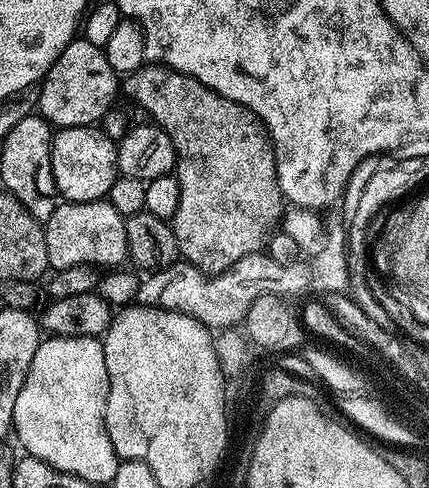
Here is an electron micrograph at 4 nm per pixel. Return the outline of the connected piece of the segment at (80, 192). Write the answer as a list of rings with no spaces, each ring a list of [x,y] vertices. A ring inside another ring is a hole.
[[[66,126],[57,129],[52,135],[52,171],[56,181],[57,195],[65,202],[99,202],[107,199],[111,186],[118,177],[116,170],[117,143],[104,134],[104,131],[91,126]]]

